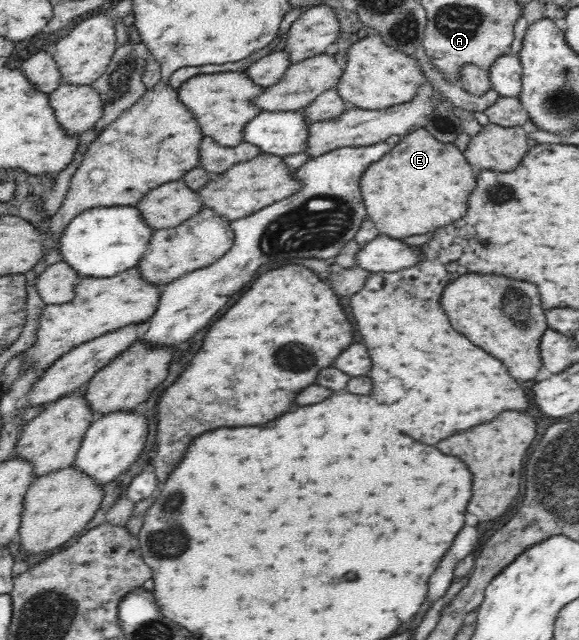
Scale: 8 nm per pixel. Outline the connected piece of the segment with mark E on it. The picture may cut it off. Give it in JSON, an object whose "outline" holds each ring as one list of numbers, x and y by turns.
{"outline":[[419,126,383,158,367,167,360,189,368,218,380,234,405,239,463,218,463,214,467,214,467,198,475,188,475,176,464,152,454,143,439,142]]}

